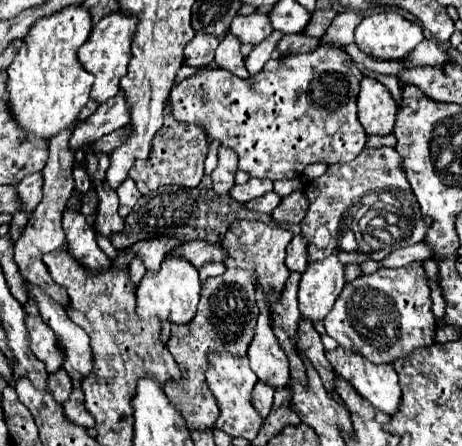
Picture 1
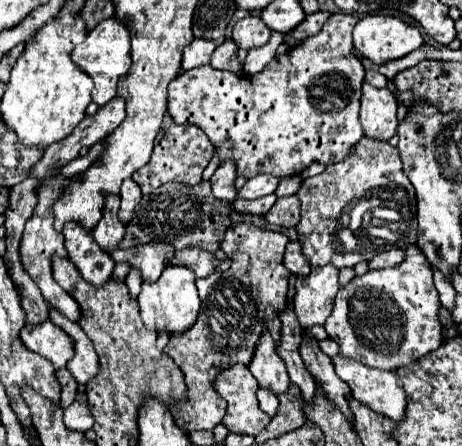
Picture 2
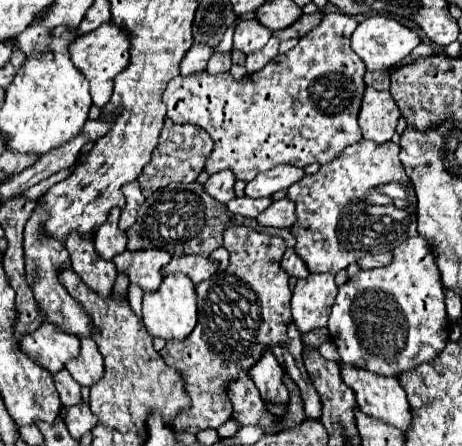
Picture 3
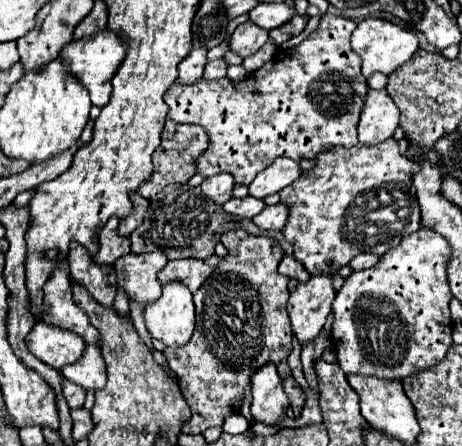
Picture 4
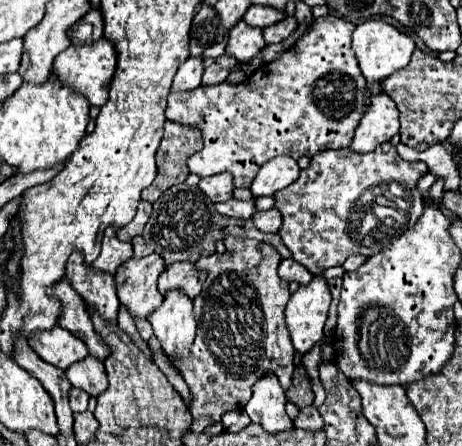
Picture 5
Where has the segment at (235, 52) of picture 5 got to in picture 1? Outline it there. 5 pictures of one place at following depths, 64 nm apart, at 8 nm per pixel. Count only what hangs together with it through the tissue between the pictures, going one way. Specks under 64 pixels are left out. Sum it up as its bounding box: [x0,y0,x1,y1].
[230,14,272,44]

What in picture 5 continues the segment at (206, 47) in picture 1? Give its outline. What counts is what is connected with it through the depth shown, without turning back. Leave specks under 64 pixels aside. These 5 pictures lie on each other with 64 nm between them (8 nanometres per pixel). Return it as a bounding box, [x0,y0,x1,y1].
[170,56,204,92]

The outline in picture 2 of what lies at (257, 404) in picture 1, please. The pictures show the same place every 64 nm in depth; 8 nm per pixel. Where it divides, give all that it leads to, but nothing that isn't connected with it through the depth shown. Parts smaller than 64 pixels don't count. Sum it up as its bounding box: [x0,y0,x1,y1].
[258,388,280,416]

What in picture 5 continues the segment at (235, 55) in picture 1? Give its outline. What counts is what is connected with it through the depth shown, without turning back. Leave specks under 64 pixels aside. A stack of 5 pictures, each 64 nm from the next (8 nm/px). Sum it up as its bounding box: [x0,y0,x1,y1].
[202,64,230,86]

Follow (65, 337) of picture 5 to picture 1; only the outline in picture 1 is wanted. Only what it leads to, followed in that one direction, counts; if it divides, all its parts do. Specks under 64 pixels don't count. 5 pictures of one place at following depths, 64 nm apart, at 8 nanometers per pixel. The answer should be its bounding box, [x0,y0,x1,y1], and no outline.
[26,316,64,374]

